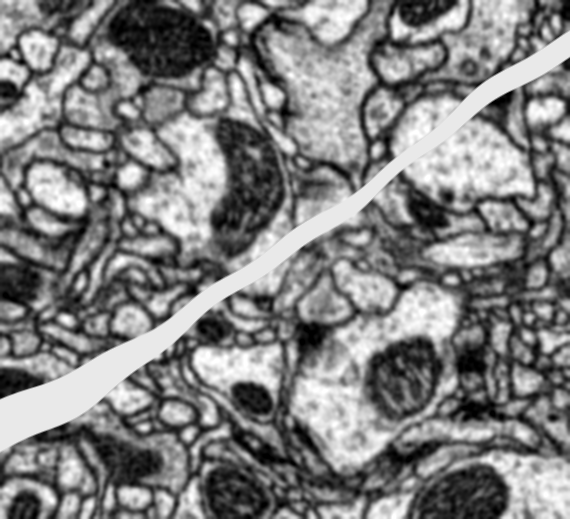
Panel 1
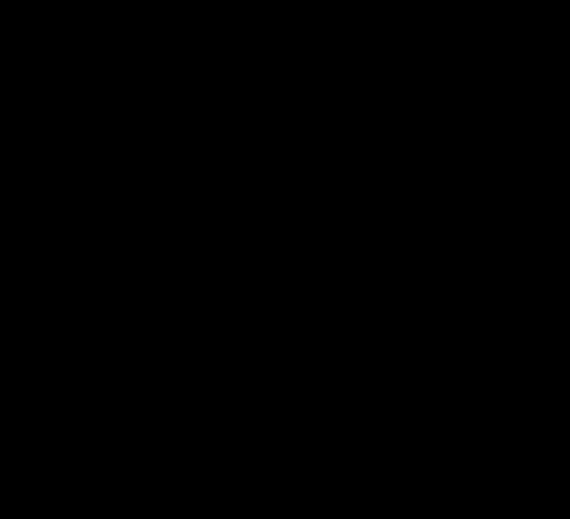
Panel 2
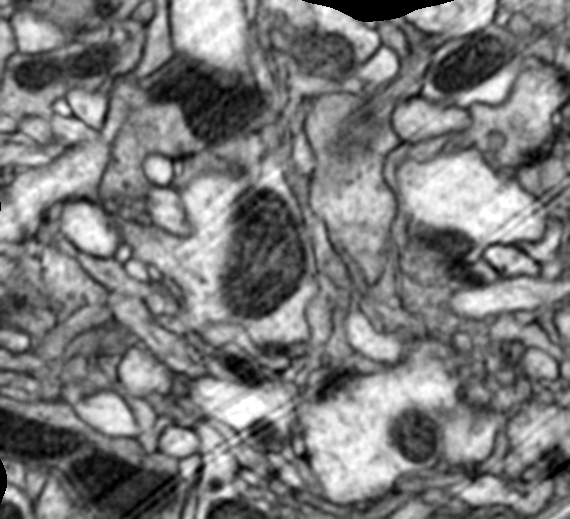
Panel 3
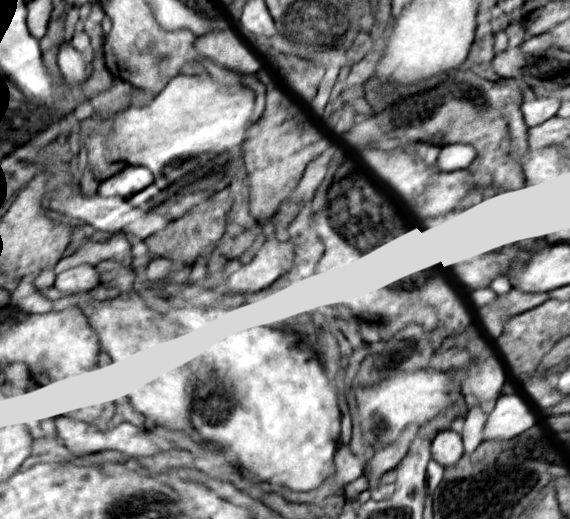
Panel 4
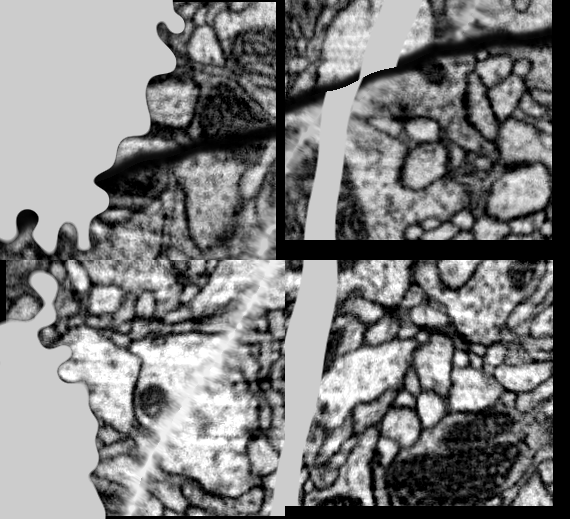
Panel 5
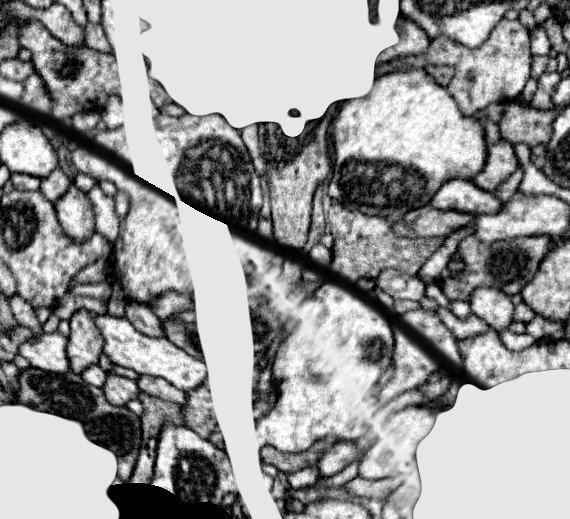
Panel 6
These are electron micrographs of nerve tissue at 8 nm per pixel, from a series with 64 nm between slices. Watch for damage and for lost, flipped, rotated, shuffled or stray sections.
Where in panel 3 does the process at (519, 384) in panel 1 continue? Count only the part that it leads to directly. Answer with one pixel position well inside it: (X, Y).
(515, 468)

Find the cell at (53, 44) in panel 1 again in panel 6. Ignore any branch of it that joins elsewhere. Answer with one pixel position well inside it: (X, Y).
(20, 71)

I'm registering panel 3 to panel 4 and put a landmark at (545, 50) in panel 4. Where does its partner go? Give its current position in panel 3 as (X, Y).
(84, 47)

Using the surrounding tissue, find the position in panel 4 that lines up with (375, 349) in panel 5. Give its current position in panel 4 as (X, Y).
(430, 378)

